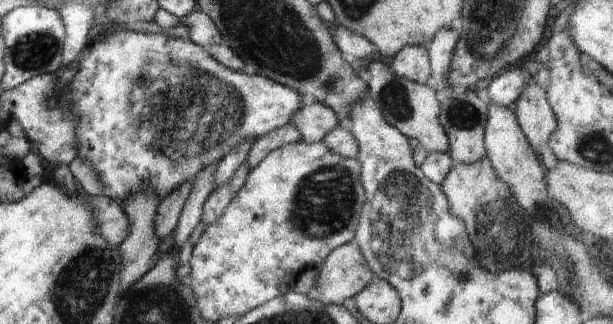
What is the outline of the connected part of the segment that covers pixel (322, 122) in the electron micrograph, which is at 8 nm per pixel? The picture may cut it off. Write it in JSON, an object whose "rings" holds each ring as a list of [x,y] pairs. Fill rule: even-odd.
{"rings":[[[304,103],[290,121],[302,137],[301,141],[308,144],[322,142],[328,133],[343,126],[340,117],[330,107],[322,103]]]}

